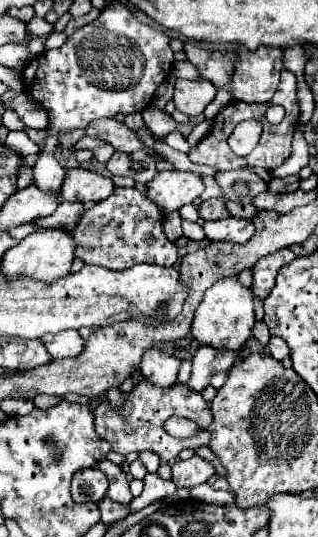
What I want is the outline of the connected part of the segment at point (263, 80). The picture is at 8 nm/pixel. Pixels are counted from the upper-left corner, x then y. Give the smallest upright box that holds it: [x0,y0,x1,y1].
[231,47,283,103]

